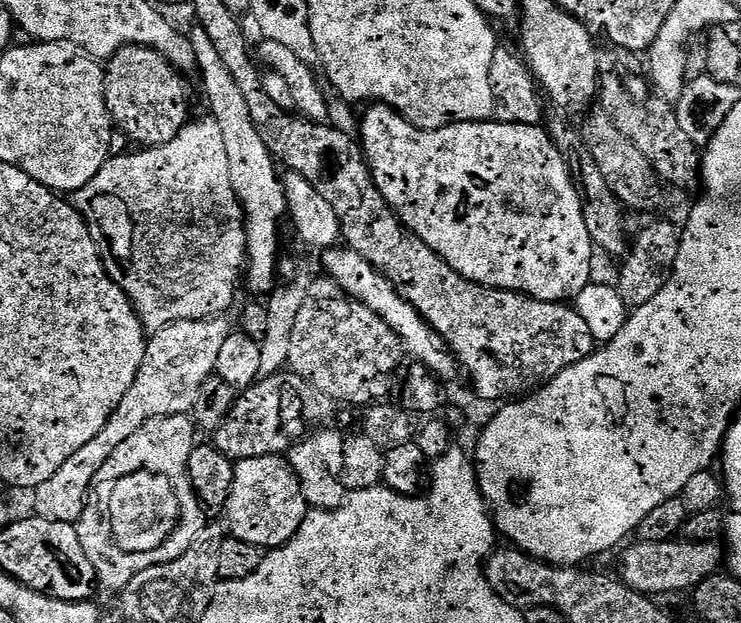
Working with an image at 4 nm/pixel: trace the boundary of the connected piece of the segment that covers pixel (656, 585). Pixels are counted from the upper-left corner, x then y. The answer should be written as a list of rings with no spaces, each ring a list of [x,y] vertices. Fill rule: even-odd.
[[[683,540],[660,541],[650,543],[648,541],[636,542],[636,545],[623,549],[624,577],[622,583],[632,591],[649,597],[656,594],[670,594],[680,590],[690,590],[707,580],[719,568],[718,562],[722,560],[722,550],[711,541],[689,542]]]

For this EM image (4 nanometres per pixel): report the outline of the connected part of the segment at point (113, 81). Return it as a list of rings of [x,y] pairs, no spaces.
[[[133,46],[114,53],[103,69],[107,115],[136,143],[133,145],[157,148],[184,129],[184,88],[164,59],[151,48]]]

